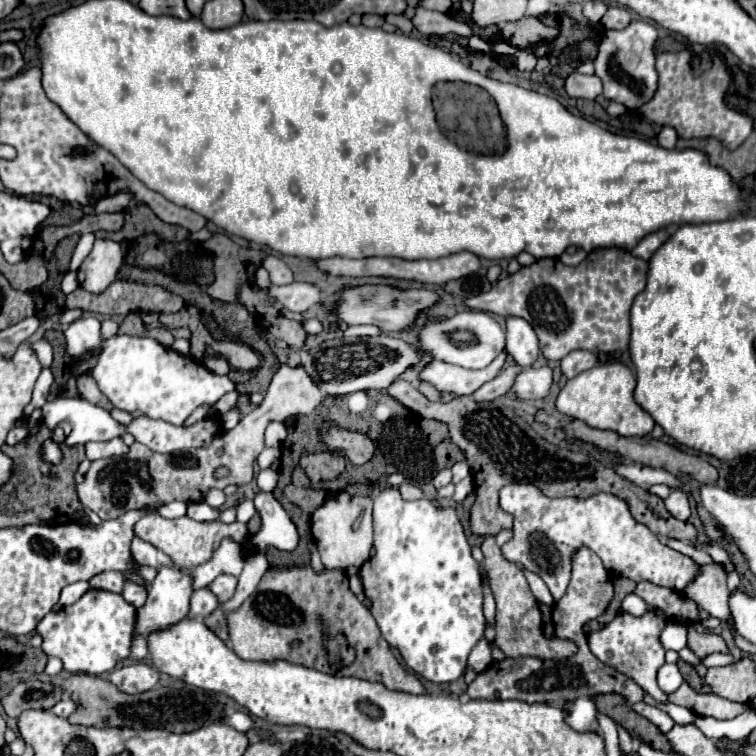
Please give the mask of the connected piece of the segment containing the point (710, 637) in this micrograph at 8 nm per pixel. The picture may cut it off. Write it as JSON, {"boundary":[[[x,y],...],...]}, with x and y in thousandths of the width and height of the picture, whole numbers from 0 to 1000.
{"boundary":[[[910,825],[910,852],[907,852],[926,873],[934,870],[942,862],[963,862],[958,847],[950,839],[931,839],[918,831],[918,825]]]}

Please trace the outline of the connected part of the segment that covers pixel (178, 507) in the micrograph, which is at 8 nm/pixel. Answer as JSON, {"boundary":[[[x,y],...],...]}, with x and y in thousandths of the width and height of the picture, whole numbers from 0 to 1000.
{"boundary":[[[228,664],[228,667],[217,667],[209,672],[209,677],[220,685],[238,685],[246,680],[246,672],[249,667],[246,664]]]}

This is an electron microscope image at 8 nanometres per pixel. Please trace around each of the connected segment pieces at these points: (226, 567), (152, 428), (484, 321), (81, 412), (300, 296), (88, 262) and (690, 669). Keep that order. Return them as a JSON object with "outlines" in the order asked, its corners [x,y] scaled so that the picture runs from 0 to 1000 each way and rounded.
{"outlines":[[[[296,712],[275,743],[251,754],[251,759],[257,759],[257,778],[275,775],[291,759],[317,762],[323,743],[325,743],[325,730],[320,720],[307,712]]],[[[193,550],[177,553],[167,561],[167,571],[172,571],[185,587],[193,587],[204,598],[235,598],[241,593],[265,593],[275,590],[283,577],[291,571],[291,556],[270,553],[251,566],[217,561],[214,556],[198,556]]],[[[616,410],[587,426],[571,426],[556,434],[556,460],[577,476],[603,481],[622,489],[643,487],[656,471],[667,466],[667,437],[661,429],[635,410]]],[[[77,524],[56,537],[56,548],[63,569],[71,569],[82,556],[95,563],[95,571],[85,582],[87,590],[164,577],[164,561],[148,556],[143,542],[116,534],[111,526]]],[[[341,354],[339,360],[339,378],[349,386],[354,386],[373,407],[384,410],[384,413],[392,413],[392,415],[399,415],[402,410],[413,407],[415,402],[423,399],[423,386],[418,378],[413,376],[402,376],[402,373],[386,373],[386,376],[378,376],[378,378],[362,378],[354,368],[354,360],[352,354]]],[[[127,317],[122,333],[103,356],[103,373],[116,386],[138,386],[151,370],[161,349],[161,328],[148,317]]],[[[897,873],[897,884],[899,884],[899,889],[902,889],[905,899],[907,899],[907,902],[921,913],[921,915],[931,915],[931,902],[929,902],[929,897],[921,892],[918,881],[907,878],[905,873]]]]}

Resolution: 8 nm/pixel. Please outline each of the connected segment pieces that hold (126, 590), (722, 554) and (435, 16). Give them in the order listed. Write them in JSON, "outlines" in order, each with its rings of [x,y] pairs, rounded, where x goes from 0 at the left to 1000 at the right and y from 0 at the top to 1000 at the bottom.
{"outlines":[[[[164,770],[164,778],[161,778],[161,791],[175,799],[177,804],[188,804],[190,796],[193,796],[193,788],[196,788],[196,780],[190,772],[180,772],[180,770]]],[[[942,717],[942,720],[931,722],[931,725],[934,725],[934,728],[937,728],[937,733],[942,735],[942,741],[944,741],[950,749],[955,749],[955,751],[958,751],[958,757],[960,757],[960,759],[971,757],[971,749],[968,749],[966,735],[960,733],[960,728],[958,728],[950,717]]],[[[553,11],[550,21],[545,24],[545,32],[558,42],[558,45],[606,45],[606,48],[624,48],[624,40],[619,32],[606,29],[585,16],[574,16],[574,13],[563,13],[563,11]]]]}

